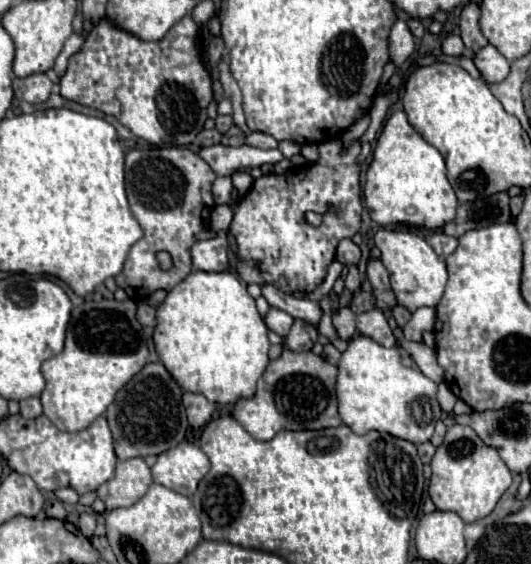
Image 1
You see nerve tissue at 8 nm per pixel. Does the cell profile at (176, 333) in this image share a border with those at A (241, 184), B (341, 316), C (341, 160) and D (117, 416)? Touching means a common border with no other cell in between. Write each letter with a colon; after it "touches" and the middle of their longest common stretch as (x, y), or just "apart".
A: apart
B: apart
C: touches (239, 277)
D: touches (171, 374)

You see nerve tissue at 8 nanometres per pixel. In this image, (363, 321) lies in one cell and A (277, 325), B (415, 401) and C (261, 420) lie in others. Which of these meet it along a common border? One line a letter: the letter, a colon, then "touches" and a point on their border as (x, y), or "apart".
A: apart
B: touches (374, 340)
C: apart

